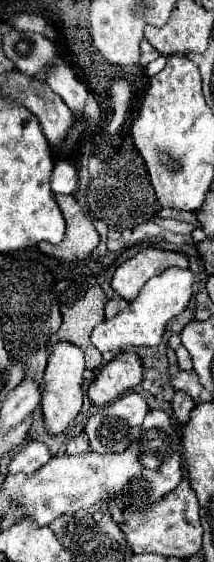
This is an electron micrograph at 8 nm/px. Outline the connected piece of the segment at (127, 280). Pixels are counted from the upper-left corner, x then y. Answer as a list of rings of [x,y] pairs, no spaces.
[[[144,248],[134,258],[120,264],[112,276],[112,288],[116,294],[132,302],[140,288],[156,274],[170,266],[188,268],[188,256],[182,252],[168,252],[158,248]]]

